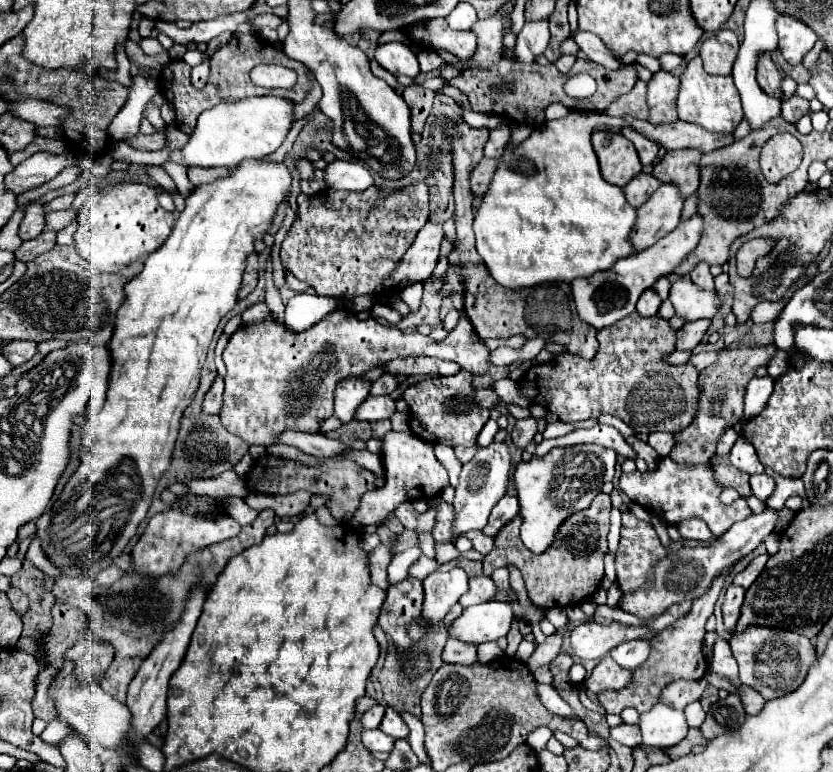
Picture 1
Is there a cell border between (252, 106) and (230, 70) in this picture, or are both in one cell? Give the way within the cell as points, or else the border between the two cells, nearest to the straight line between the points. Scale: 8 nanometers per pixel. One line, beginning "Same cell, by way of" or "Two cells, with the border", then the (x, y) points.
Two cells, with the border (191, 134), (195, 130), (199, 115), (203, 111), (212, 109), (222, 102), (235, 102), (247, 97), (265, 95), (284, 97), (294, 102)

